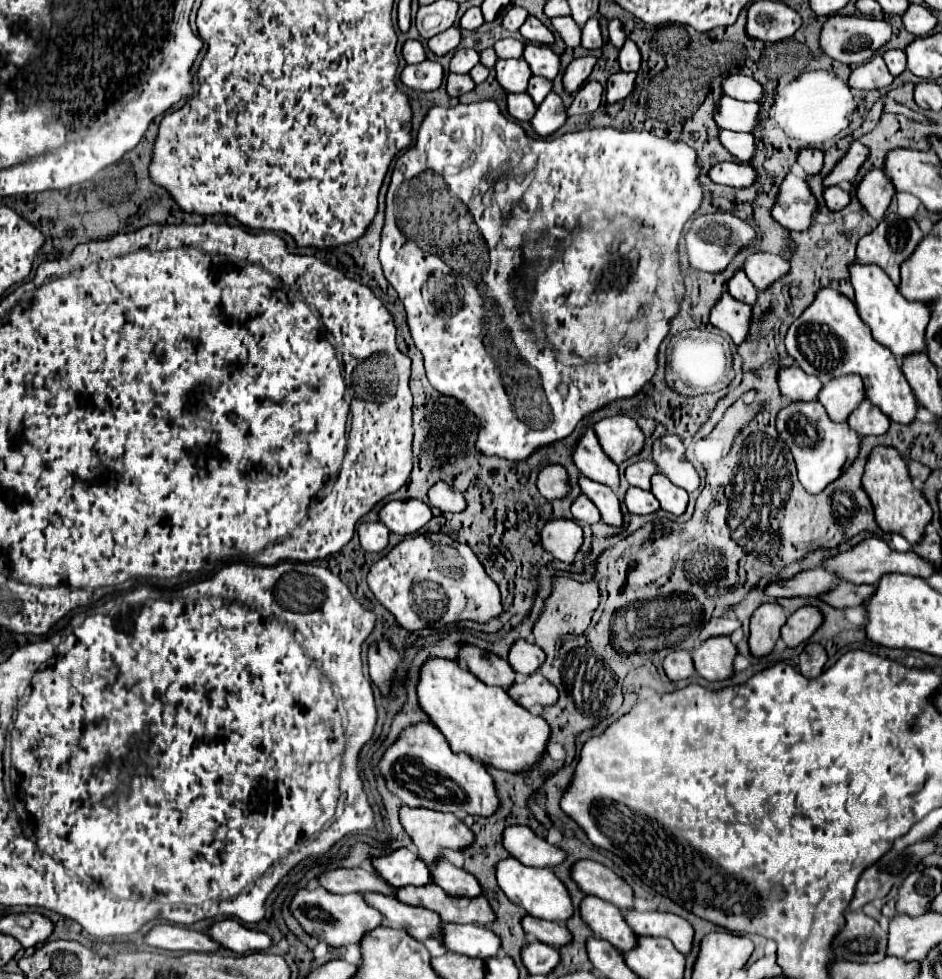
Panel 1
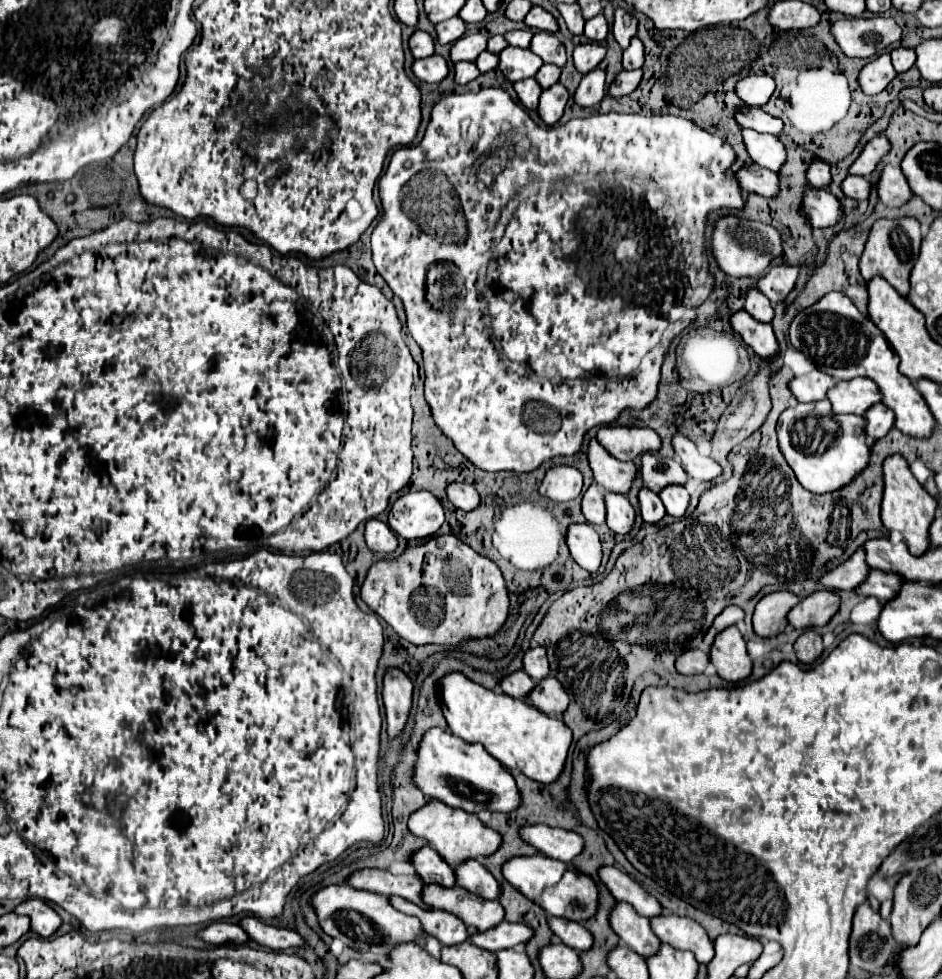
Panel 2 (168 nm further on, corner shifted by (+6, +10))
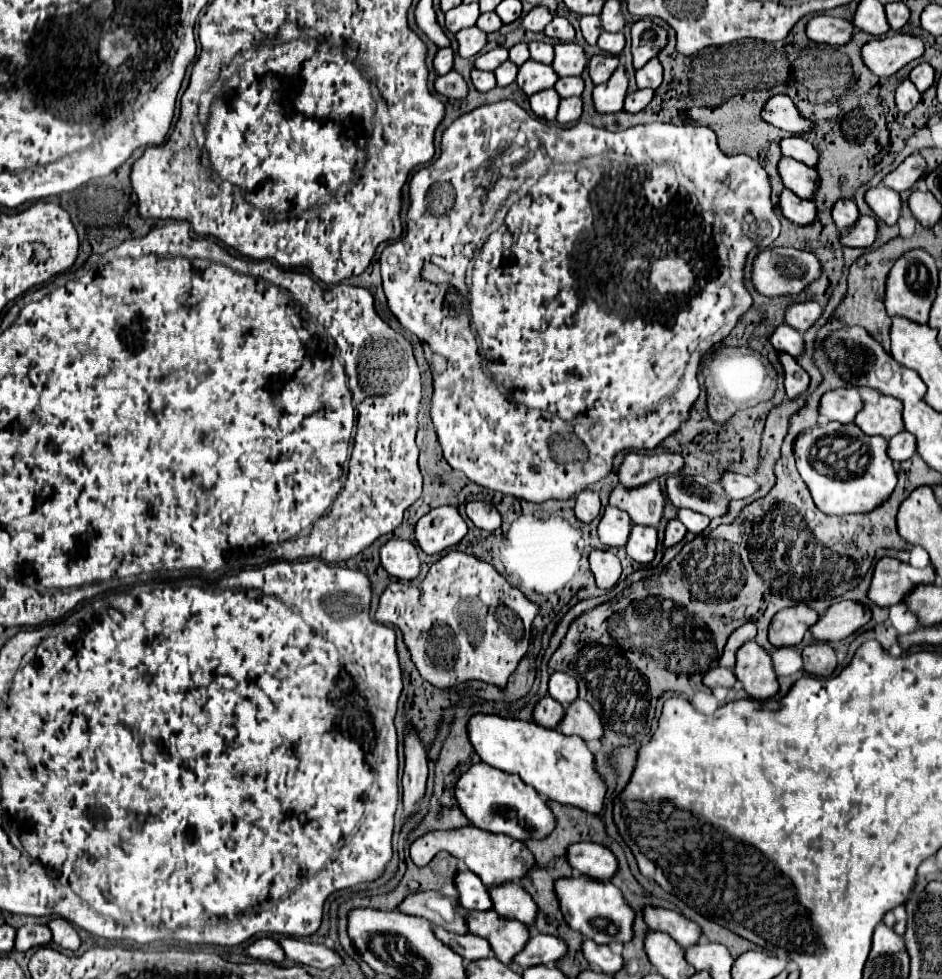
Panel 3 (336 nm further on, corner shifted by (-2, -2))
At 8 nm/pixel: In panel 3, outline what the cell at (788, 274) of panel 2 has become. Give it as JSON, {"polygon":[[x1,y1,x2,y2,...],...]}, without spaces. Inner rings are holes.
{"polygon":[[802,302,794,304,786,310,786,324,794,326,798,332,806,332,814,326,814,322,822,316,822,306,818,302]]}

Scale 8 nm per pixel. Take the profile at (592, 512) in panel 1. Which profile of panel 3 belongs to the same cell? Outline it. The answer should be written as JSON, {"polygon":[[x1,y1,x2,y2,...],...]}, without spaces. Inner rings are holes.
{"polygon":[[606,506,602,520,598,524,598,536,600,536,602,544,606,544,606,546,624,548,630,538,630,526,632,526,632,520,624,510]]}

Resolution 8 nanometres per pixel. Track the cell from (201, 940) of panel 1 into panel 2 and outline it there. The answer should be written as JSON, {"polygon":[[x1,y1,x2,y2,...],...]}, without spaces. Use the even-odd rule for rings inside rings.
{"polygon":[[212,922,202,930,198,930,196,936,216,946,240,946,248,942,246,932,238,924,228,924,228,922]]}

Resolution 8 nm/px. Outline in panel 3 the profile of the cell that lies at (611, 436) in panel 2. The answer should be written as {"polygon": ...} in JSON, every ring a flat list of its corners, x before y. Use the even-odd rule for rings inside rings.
{"polygon":[[626,454,620,466,620,484,628,488,638,488,646,482,652,482,660,476,678,474,684,468,684,458,680,454]]}

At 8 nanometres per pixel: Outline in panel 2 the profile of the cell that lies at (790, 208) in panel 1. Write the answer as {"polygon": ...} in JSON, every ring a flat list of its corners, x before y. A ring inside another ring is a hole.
{"polygon":[[806,186,800,214,808,218,814,228,834,226,842,214,840,202,828,190,814,190]]}

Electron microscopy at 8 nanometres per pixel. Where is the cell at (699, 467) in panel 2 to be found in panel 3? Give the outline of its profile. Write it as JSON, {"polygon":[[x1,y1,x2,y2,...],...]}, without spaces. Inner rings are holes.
{"polygon":[[724,472,724,476,722,476,722,486,724,486,726,494,728,494,732,500,748,498,748,496,756,494,758,488,760,488,754,478,742,476,742,474,736,474,736,472]]}

